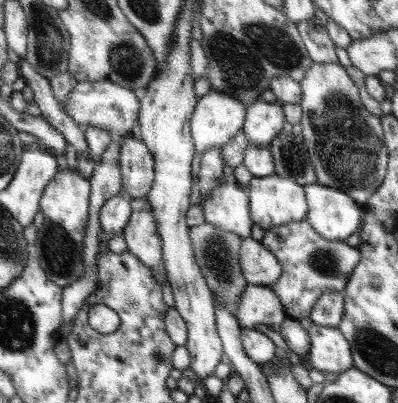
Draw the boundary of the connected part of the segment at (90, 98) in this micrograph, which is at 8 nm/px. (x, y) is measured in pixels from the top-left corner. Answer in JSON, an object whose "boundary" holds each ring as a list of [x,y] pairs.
{"boundary":[[[83,81],[77,82],[62,108],[82,128],[92,125],[106,130],[111,136],[126,136],[132,132],[132,128],[137,127],[140,101],[133,89],[120,86],[116,82]]]}

